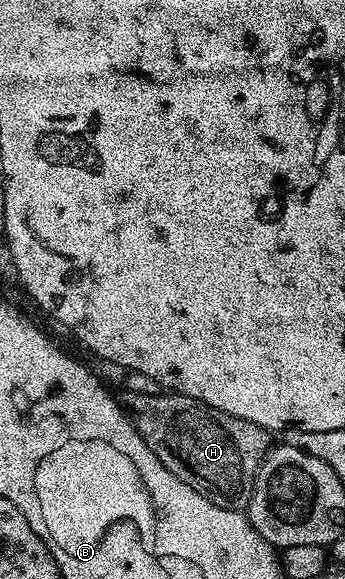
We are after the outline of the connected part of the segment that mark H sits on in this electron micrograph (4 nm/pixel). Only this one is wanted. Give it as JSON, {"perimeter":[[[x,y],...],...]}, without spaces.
{"perimeter":[[[123,392],[117,396],[125,418],[141,434],[145,446],[185,486],[193,486],[209,502],[222,508],[246,509],[255,475],[273,447],[272,433],[178,392],[156,393],[150,396],[147,392]]]}

